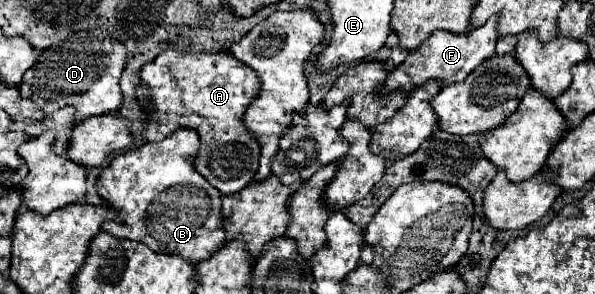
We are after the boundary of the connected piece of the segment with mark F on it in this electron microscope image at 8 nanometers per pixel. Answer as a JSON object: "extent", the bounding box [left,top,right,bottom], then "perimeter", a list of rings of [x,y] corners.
{"extent":[381,17,497,95],"perimeter":[[[489,17],[487,23],[479,29],[471,29],[469,35],[455,35],[447,31],[435,31],[419,49],[411,51],[407,59],[395,67],[387,81],[383,83],[381,95],[389,95],[391,91],[413,91],[421,85],[425,85],[429,79],[439,81],[441,85],[453,85],[463,81],[477,65],[481,65],[485,59],[489,59],[495,53],[495,43],[497,43],[497,17]]]}

